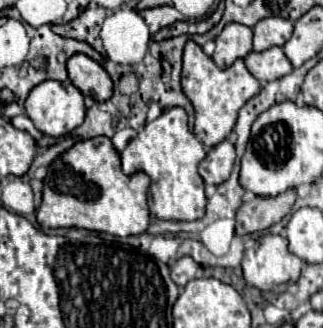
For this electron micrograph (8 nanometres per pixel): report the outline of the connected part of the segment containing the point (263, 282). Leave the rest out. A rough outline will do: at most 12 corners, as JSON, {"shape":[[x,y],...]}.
{"shape":[[264,234],[245,249],[250,286],[281,293],[302,260],[284,236]]}

